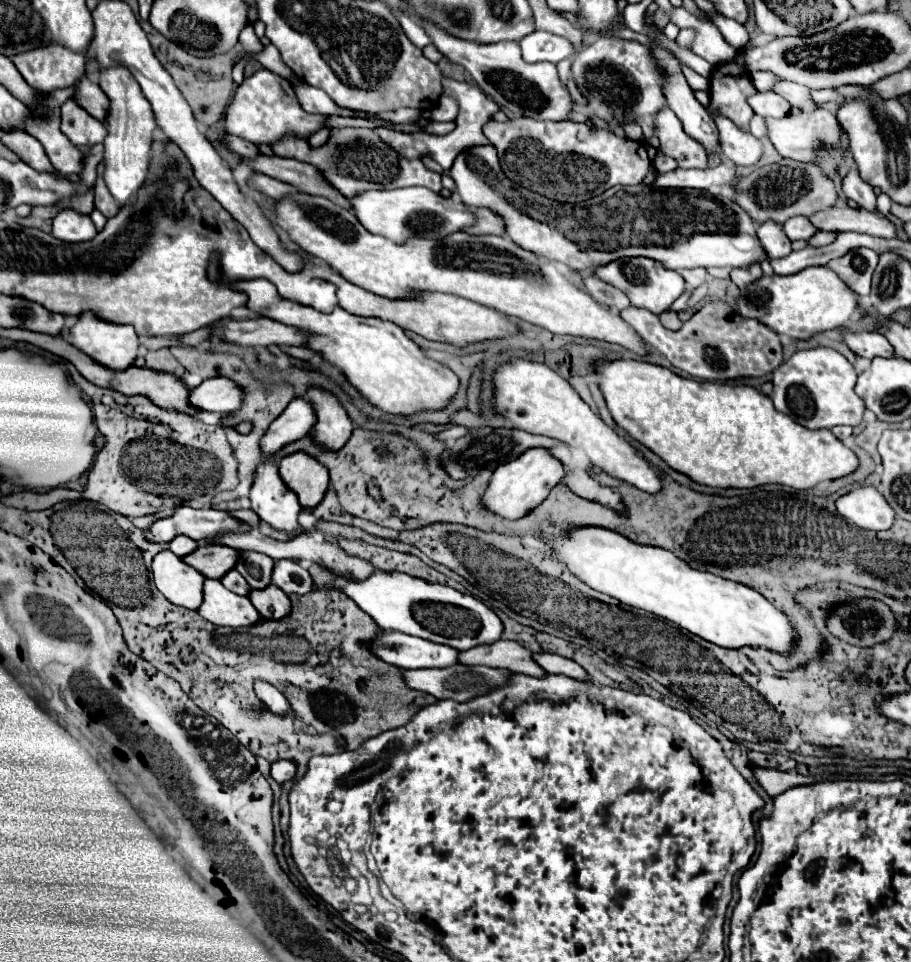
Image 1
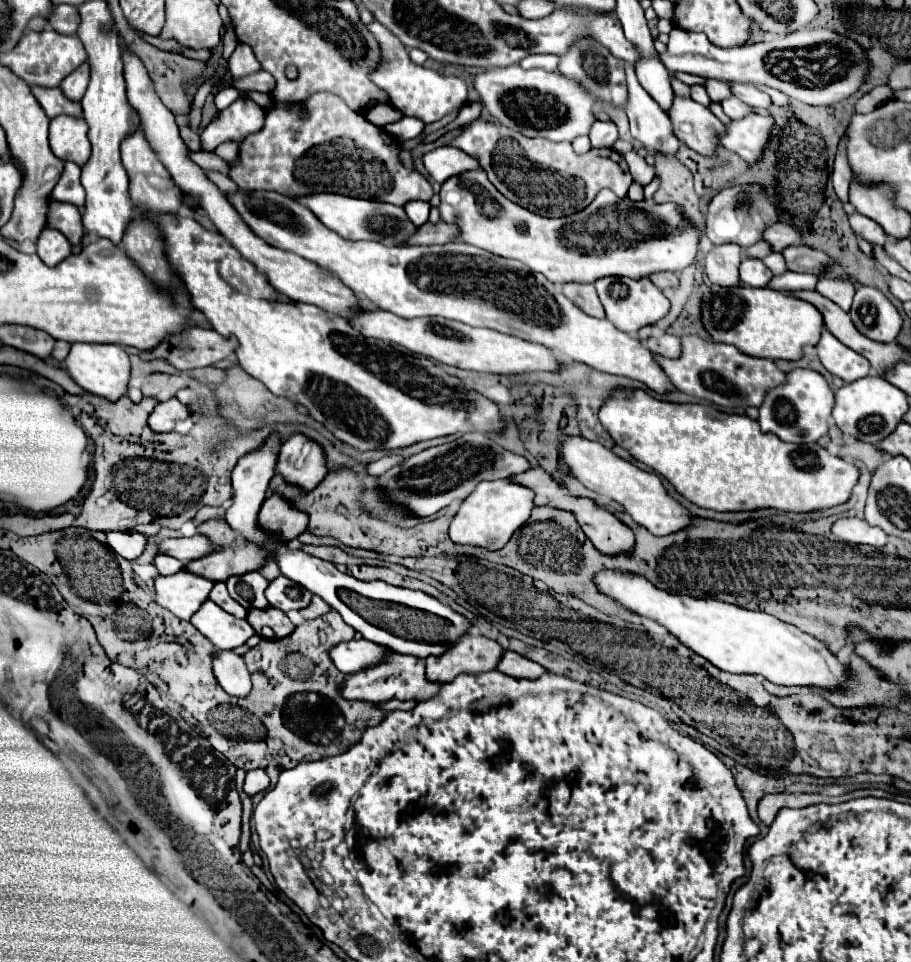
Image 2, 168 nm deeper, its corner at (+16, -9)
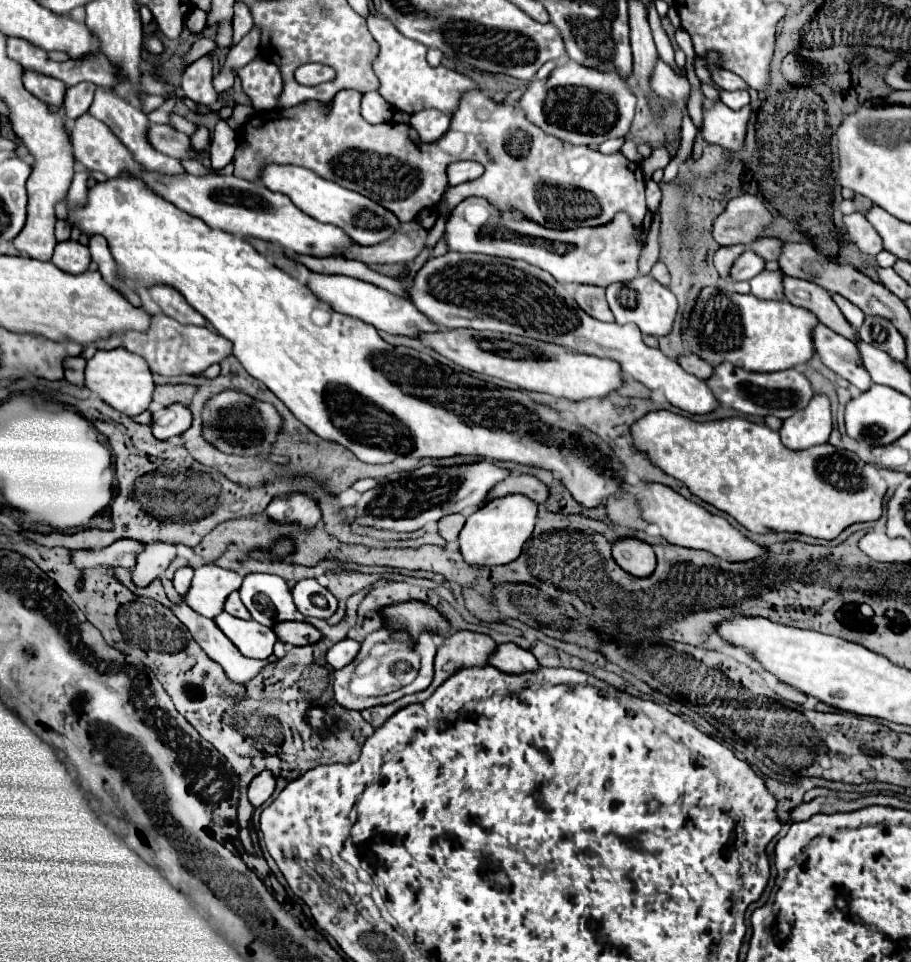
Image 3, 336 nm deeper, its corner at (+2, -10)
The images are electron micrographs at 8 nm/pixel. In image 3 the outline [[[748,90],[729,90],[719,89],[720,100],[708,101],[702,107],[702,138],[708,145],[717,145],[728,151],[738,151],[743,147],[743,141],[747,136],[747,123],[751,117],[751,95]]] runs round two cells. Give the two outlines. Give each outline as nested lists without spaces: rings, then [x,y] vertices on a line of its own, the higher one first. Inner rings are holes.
[[[719,89],[719,98],[724,105],[732,110],[740,110],[744,106],[749,105],[751,102],[751,95],[748,94],[748,90],[734,90],[729,92],[729,90]]]
[[[706,100],[702,107],[702,138],[708,145],[717,145],[730,152],[738,151],[747,136],[749,117],[750,105],[732,110],[720,100]]]

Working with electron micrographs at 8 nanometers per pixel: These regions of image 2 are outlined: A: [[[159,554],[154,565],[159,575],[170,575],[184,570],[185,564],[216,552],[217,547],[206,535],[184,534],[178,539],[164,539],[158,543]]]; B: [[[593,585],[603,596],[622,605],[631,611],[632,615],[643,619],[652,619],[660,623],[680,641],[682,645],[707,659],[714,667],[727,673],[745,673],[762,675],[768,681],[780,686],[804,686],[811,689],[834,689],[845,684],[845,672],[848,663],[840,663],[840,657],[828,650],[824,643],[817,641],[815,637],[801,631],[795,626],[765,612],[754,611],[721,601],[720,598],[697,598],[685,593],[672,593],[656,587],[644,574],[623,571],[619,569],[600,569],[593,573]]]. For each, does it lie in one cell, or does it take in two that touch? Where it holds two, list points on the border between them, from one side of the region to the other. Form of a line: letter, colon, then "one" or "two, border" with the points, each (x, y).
A: two, border (159, 553), (175, 556), (184, 564)
B: one

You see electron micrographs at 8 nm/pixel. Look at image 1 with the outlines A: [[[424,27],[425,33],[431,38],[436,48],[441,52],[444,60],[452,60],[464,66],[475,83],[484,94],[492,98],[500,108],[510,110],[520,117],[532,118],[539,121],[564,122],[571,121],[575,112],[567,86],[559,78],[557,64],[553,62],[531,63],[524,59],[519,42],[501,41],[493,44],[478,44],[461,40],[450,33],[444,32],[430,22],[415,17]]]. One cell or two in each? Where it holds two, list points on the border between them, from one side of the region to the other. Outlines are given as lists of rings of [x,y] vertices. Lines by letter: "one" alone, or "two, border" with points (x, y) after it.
A: one

